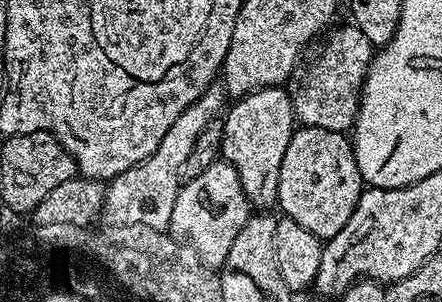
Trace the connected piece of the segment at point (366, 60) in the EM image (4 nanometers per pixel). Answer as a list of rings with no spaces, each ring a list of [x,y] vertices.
[[[355,25],[340,27],[324,43],[324,48],[316,55],[316,60],[308,67],[308,72],[300,79],[296,88],[291,88],[292,111],[297,120],[306,127],[321,127],[331,131],[353,130],[356,109],[360,101],[360,88],[368,66],[372,64],[374,48],[372,42]]]

